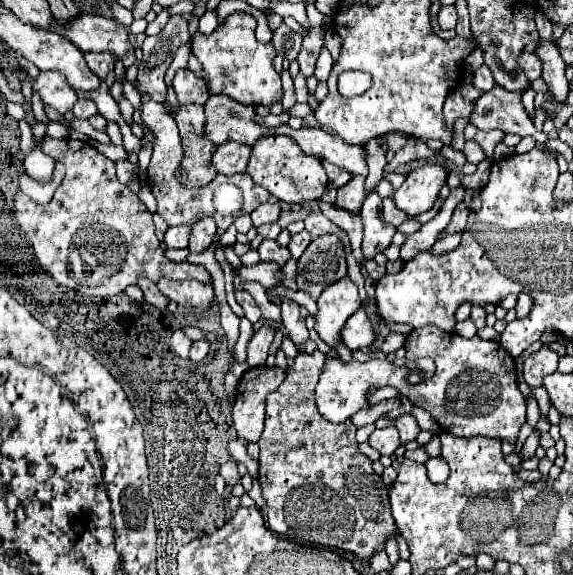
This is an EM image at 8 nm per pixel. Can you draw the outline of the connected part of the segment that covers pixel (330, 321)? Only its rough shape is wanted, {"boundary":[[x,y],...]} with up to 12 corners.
{"boundary":[[345,276],[321,292],[315,330],[329,346],[341,342],[347,318],[361,308]]}

